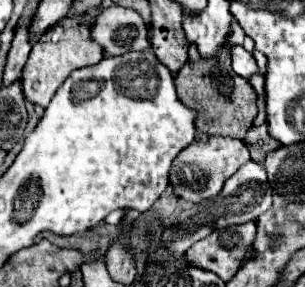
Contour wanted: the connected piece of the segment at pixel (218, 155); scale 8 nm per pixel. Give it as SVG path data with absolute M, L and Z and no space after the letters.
M200 135L182 153L178 153L168 173L168 183L172 185L176 197L186 199L190 203L202 203L218 195L218 191L222 191L224 181L250 160L248 147L242 141L220 135Z

